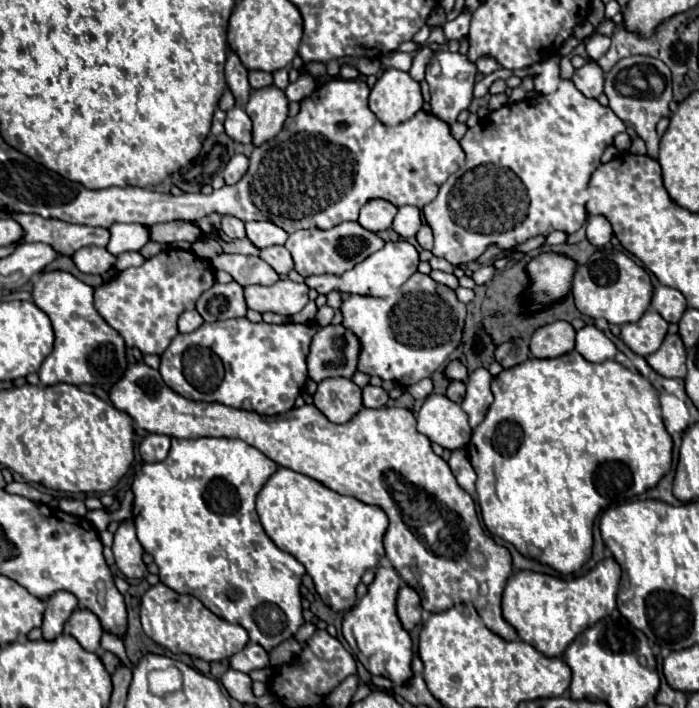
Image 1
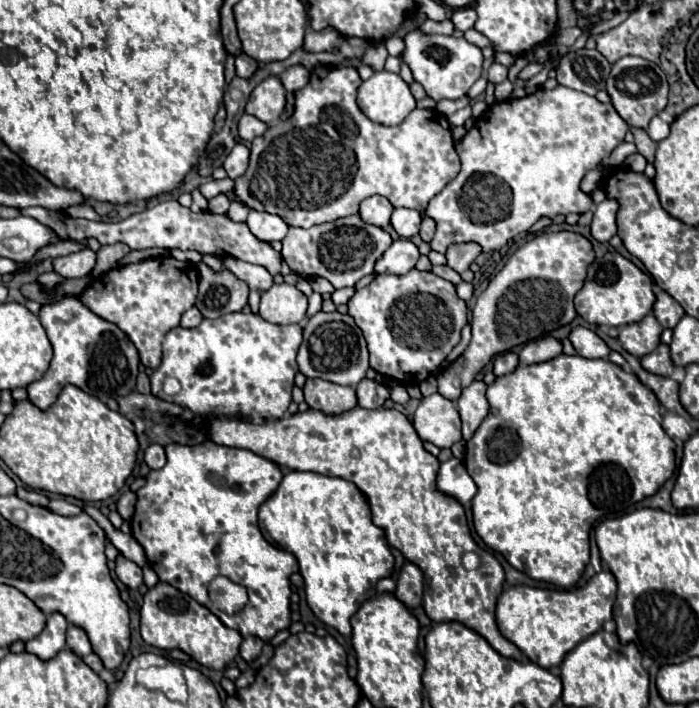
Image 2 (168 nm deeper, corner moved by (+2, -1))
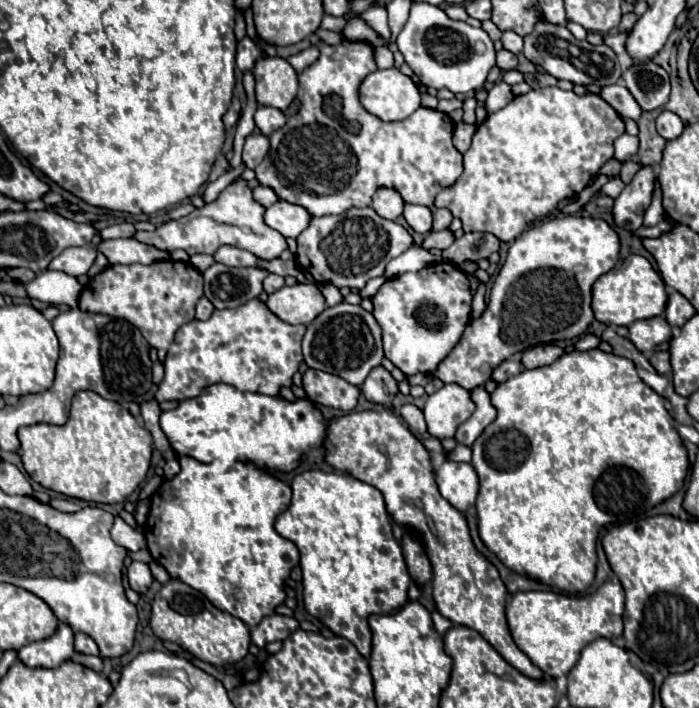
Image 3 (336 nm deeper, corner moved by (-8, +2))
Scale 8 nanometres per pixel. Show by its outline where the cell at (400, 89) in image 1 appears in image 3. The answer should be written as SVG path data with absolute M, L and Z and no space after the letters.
M398 68L376 70L360 84L362 106L384 122L408 118L420 108L420 92L416 84Z

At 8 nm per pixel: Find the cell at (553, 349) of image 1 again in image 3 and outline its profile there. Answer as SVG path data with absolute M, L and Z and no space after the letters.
M540 344L534 348L528 348L522 354L522 364L526 368L538 368L538 366L548 366L554 360L558 360L564 354L564 350L556 344Z

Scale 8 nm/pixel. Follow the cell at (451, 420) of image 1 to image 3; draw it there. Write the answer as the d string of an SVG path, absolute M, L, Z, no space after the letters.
M446 384L428 396L422 412L428 424L428 432L438 440L446 440L454 438L458 426L472 416L474 402L470 400L468 390L456 384Z

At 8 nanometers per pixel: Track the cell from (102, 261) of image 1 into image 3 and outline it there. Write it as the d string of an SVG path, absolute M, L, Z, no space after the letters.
M82 246L82 248L66 248L60 256L56 256L50 262L50 270L60 270L70 276L82 276L90 270L90 266L96 260L96 250L92 246Z

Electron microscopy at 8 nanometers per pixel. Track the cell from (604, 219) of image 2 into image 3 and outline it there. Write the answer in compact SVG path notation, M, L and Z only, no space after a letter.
M642 166L642 170L632 178L630 184L622 190L622 194L614 200L612 218L618 228L638 230L644 220L644 212L650 206L654 190L654 172L650 166Z

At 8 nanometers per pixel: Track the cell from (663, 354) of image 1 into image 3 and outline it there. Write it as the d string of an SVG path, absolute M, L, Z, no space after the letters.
M658 350L650 356L650 364L660 372L660 374L668 374L672 370L670 366L670 354L666 350Z

